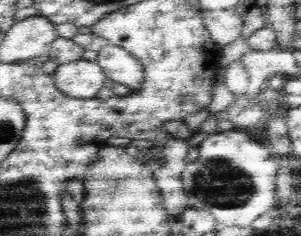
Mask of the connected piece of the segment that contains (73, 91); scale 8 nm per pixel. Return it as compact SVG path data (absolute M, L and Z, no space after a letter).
M84 59L58 66L52 77L61 92L79 99L95 98L107 81L99 62Z

